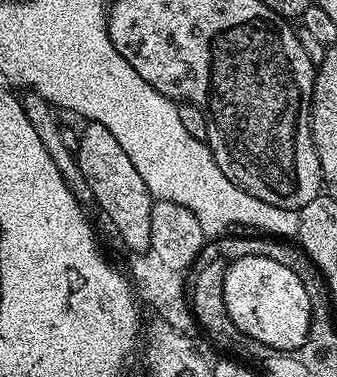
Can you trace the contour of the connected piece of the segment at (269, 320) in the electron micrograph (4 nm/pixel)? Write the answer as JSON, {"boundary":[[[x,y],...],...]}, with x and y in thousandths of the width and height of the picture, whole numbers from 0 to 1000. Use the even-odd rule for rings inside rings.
{"boundary":[[[706,679],[671,711],[662,740],[671,833],[709,881],[766,902],[801,928],[890,928],[893,912],[917,897],[926,841],[923,796],[896,727],[875,727],[864,708],[843,706],[804,679],[739,679]]]}

